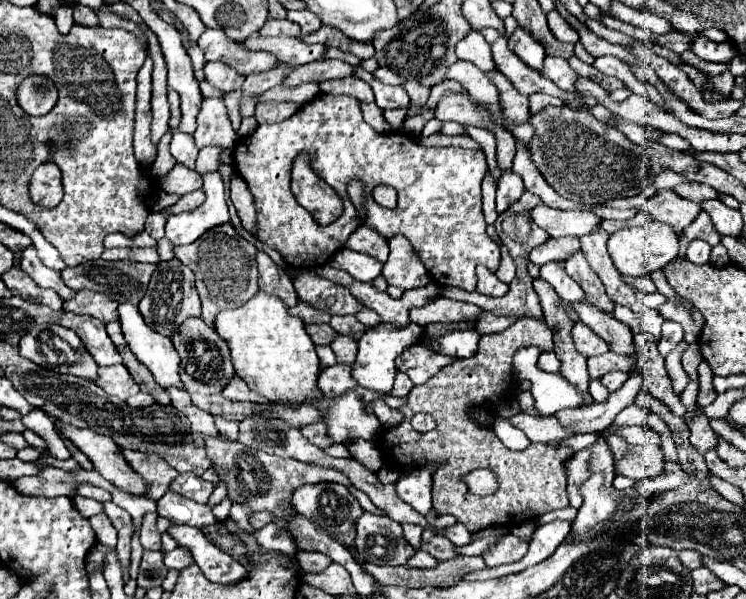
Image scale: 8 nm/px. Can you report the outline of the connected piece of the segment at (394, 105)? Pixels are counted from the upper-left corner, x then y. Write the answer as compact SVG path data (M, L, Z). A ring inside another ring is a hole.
M371 73L363 75L363 81L367 81L373 87L375 93L375 103L381 109L399 109L409 105L409 95L405 93L403 87L393 87L393 85L383 85L381 81L375 81Z

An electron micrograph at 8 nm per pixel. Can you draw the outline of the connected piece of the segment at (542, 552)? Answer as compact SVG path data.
M553 521L553 523L541 525L535 529L529 551L521 561L481 569L479 573L469 573L467 579L497 579L497 577L503 577L509 573L519 573L531 565L537 565L555 553L557 545L561 545L561 541L569 535L569 529L571 529L571 523L567 523L567 521Z

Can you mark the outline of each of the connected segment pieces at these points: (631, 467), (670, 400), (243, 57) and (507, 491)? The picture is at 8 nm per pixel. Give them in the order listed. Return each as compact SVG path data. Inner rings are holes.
M647 425L641 427L623 427L615 431L617 435L625 437L629 443L629 455L615 463L615 471L619 475L631 479L645 479L645 477L659 477L661 469L665 469L665 457L661 449L659 433L649 429Z
M635 333L635 347L639 353L641 369L645 371L645 389L661 399L677 417L685 415L685 405L681 405L679 395L673 393L671 379L665 369L665 357L657 353L657 341L653 341L651 333Z
M205 29L205 33L199 37L199 47L205 51L207 61L223 61L241 75L267 71L277 63L271 53L247 51L241 43L235 43L217 29Z
M519 319L515 325L495 335L481 335L477 355L453 361L433 375L425 385L415 385L407 395L407 403L399 409L403 421L381 433L383 453L395 457L395 465L401 469L417 469L427 463L437 465L433 471L433 507L437 513L455 515L459 523L467 525L473 533L491 525L513 527L523 521L541 517L547 511L569 507L567 499L567 469L565 463L573 457L569 447L553 447L549 443L531 443L523 451L507 449L491 427L477 425L469 413L473 409L485 409L497 413L501 405L517 395L517 383L513 375L513 355L523 347L539 347L543 353L553 351L553 331L545 321ZM427 411L435 417L437 429L429 433L417 433L411 427L415 413ZM475 469L491 469L497 475L499 489L495 495L473 495L463 477Z

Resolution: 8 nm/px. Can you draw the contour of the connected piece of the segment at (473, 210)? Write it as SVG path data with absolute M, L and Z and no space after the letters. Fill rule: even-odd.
M323 93L321 99L303 105L293 117L273 125L259 125L255 133L239 139L233 151L233 163L237 175L243 177L255 197L257 237L279 251L291 267L307 269L325 265L345 245L353 229L359 227L357 211L347 197L345 185L351 179L361 179L367 183L367 223L387 239L397 233L405 235L417 249L435 285L475 291L477 265L485 265L493 273L499 269L499 245L487 237L487 223L481 211L481 181L487 171L483 151L425 147L405 131L377 133L365 123L359 101L353 97ZM301 151L321 155L321 159L315 159L315 173L331 185L343 201L341 217L327 227L319 225L311 213L295 201L289 189L291 163ZM377 185L397 189L399 199L395 209L375 203L371 193Z

